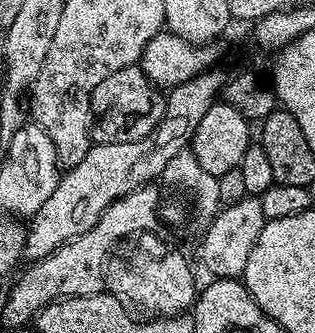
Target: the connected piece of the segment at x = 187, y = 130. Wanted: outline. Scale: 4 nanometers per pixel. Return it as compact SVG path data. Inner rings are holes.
M217 68L207 69L169 90L162 122L144 140L91 144L84 159L69 166L59 176L56 191L52 191L52 195L48 195L48 200L40 206L40 211L29 218L25 256L30 256L29 260L36 262L52 255L64 243L96 227L100 215L108 211L112 202L119 201L124 195L141 189L144 185L157 182L168 163L193 142L196 127L200 127L200 119L204 119L204 115L208 115L210 108L219 100L224 77L218 72Z

